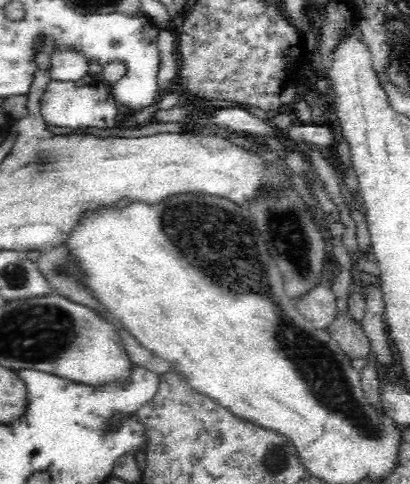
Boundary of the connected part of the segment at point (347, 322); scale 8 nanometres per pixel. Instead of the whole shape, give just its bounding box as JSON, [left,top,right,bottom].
[328,314,371,358]

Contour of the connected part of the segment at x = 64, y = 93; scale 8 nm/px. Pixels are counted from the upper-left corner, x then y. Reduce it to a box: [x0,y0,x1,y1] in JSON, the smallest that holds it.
[41,75,116,128]

